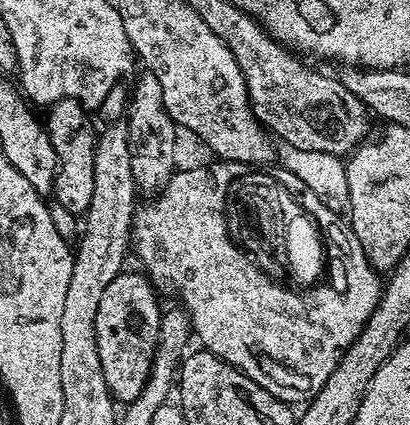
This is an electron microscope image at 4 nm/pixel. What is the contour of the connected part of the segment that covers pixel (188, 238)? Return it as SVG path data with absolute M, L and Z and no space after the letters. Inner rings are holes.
M212 160L209 166L192 166L189 170L183 168L177 169L172 175L172 179L168 181L163 188L155 195L156 202L152 202L149 206L141 205L135 212L134 221L134 254L140 257L143 273L149 282L156 287L157 291L168 294L176 293L179 301L185 310L188 311L188 318L192 321L193 335L198 339L199 345L203 349L216 354L224 362L228 362L231 366L237 366L242 373L250 376L250 380L254 380L262 388L266 388L266 392L270 392L275 398L281 398L283 402L289 404L307 403L322 388L322 384L326 384L326 380L330 380L330 372L334 372L334 368L338 368L338 364L342 360L342 356L346 352L346 348L350 348L350 344L354 344L358 340L358 336L362 332L362 328L366 324L366 320L370 320L370 316L374 312L374 308L380 299L382 289L382 278L378 271L370 264L370 260L366 260L366 252L362 252L362 244L358 244L358 236L354 236L351 228L344 230L344 238L336 238L332 242L332 246L336 250L344 250L344 278L337 280L333 286L322 286L323 284L313 285L311 288L295 288L296 290L287 290L277 279L268 277L251 257L241 247L232 241L232 235L228 233L228 189L230 184L236 181L241 174L245 173L246 166L242 162L225 162L223 160Z

